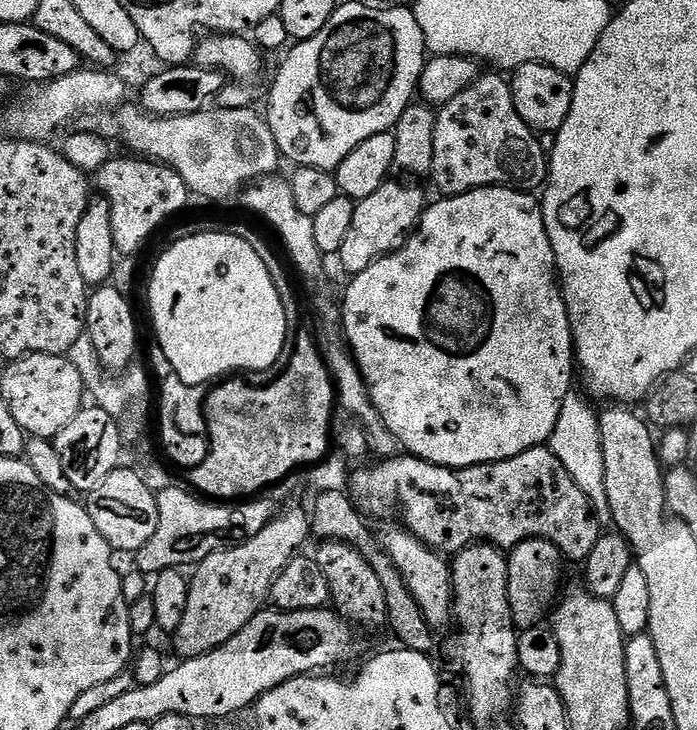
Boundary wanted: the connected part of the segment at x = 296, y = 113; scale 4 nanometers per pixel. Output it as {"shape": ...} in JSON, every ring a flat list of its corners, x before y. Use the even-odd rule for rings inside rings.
{"shape":[[341,3,336,9,336,13,314,34,314,38,293,43,287,49,284,61,280,64,280,69,276,72,276,77,272,80,272,93,268,96,268,112,266,119,270,130,274,134,274,142,278,146,281,157,288,160,292,166,301,168,317,168,323,172,335,173,336,167,344,161,346,154,354,150,354,146,362,146,366,138,374,138,374,134,379,132,392,132,396,127,398,118,406,111,409,104,413,103,420,86,420,75,426,63,426,49,422,38,422,26,418,26,418,18,411,7,379,7,372,4,344,4]]}

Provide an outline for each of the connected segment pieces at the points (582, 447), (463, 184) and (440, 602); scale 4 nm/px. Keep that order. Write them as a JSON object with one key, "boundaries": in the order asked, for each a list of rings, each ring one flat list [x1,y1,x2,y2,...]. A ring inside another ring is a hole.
{"boundaries":[[[573,390,566,394,558,422,554,422,554,434,548,440,554,458,566,466,566,474,574,478,578,490,586,494,593,512,601,522,611,521,610,502,606,502,606,462,602,459,602,434,597,409,592,409,593,401,583,391]],[[481,75,458,98,446,102,436,114,434,126,434,166,431,183,436,183,441,197,461,196,475,188,516,188,519,192,535,193,548,179,549,157,542,150,540,137,518,114,512,97,512,85,503,75]],[[397,526,393,532,382,536,382,547,394,562,394,566,402,574,410,594,414,594,414,602,422,610,426,622,434,630,440,630,454,620,454,601,452,599,452,569,449,561,433,548,428,548,417,536,403,527]]]}

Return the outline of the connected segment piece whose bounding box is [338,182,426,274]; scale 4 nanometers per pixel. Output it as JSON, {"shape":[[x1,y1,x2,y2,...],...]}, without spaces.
{"shape":[[389,182,378,186,370,198,359,201,354,212,354,223,346,234,346,242,342,242,342,250,338,261,348,274,355,274,374,266,376,260,396,252,409,235,416,231,420,217,424,215,426,199,420,188,411,188,408,184]]}

